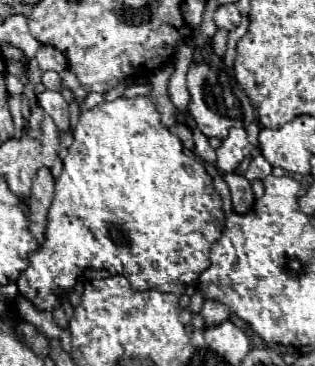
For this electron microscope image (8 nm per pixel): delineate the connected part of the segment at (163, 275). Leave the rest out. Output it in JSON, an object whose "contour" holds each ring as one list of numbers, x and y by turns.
{"contour":[[119,97,115,101,103,101,99,105,95,105,93,109,81,113,79,123,73,131,73,137,77,141,77,145,71,145,71,153,67,155,67,159,63,161,63,173,55,183,55,199,51,203,49,215,47,215,47,231,45,231,45,241,43,245,33,251,27,261,29,267,23,271,23,275,17,281,19,287,19,297,29,299,37,309,41,311,53,311,57,305,61,305,59,295,69,295,73,291,73,285,77,281,77,269,85,271,87,267,91,269,107,269,111,275,121,275,131,283,133,289,137,291,147,291,147,289,157,289,161,293,175,293,181,295,185,293,185,289,189,285,197,285,199,275,209,267,209,249,213,245,213,241,217,241,217,237,221,237,221,229,223,229,223,209,221,209,221,197,213,187,213,177,205,171,205,167,201,165,201,161,197,161,195,157,187,157,183,155,183,145,179,141,177,135,169,133,169,129,165,125,161,125,159,121,159,113,153,105,153,101,149,97,133,97,133,99,125,99]]}

